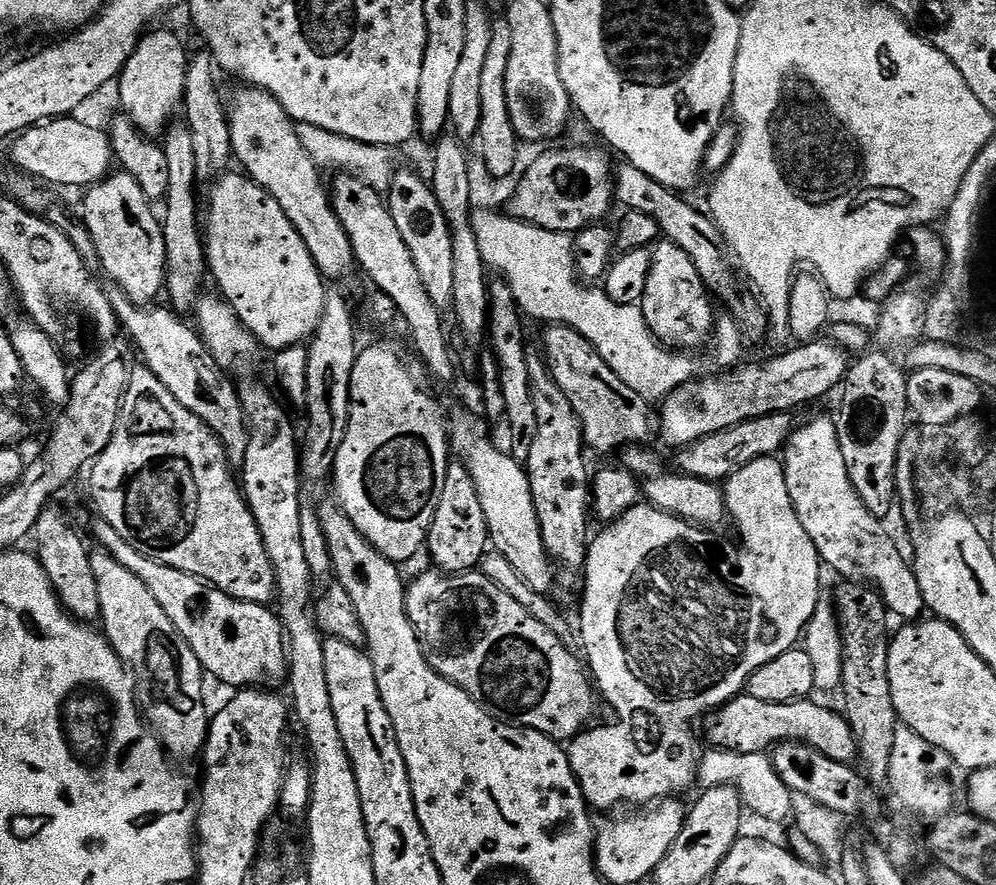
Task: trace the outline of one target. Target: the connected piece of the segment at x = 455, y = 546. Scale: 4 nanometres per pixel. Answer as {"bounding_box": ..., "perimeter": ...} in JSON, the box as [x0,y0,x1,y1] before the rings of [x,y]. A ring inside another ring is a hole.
{"bounding_box":[426,460,490,574],"perimeter":[[[457,460],[449,463],[443,486],[435,501],[435,513],[428,528],[426,541],[426,552],[432,556],[435,563],[433,565],[446,574],[475,569],[481,563],[490,541],[485,514],[482,513],[473,480],[463,463]]]}

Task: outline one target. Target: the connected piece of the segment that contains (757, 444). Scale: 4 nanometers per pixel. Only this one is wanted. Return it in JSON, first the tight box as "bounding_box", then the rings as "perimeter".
{"bounding_box":[677,412,794,482],"perimeter":[[[772,412],[736,424],[726,431],[716,432],[683,447],[677,458],[677,469],[687,476],[698,477],[709,482],[727,479],[741,464],[748,464],[758,457],[775,455],[787,444],[788,436],[794,427],[793,415],[789,412]]]}

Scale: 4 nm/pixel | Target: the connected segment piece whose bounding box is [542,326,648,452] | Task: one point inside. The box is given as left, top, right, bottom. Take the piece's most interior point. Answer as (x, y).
(611, 416)

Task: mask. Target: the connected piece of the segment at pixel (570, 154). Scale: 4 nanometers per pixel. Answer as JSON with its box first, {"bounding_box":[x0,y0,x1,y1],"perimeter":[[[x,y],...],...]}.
{"bounding_box":[511,148,614,234],"perimeter":[[[560,148],[557,152],[545,150],[534,166],[530,166],[525,176],[517,182],[516,191],[511,193],[511,215],[527,224],[538,226],[542,230],[554,230],[575,234],[593,222],[600,222],[614,204],[614,176],[608,172],[608,164],[596,152],[587,152],[584,148]]]}

